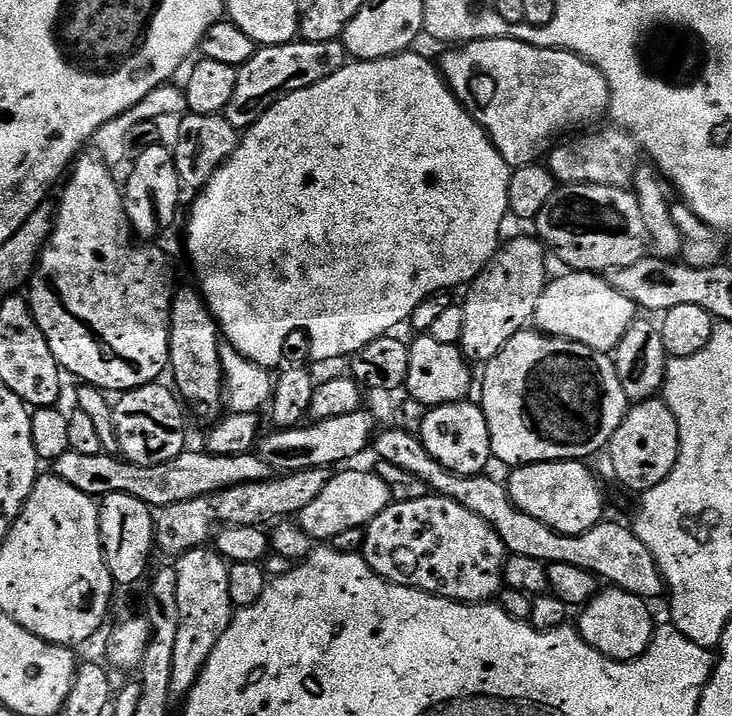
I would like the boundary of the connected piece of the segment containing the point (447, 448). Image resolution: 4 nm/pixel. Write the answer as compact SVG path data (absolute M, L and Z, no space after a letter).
M471 399L459 400L427 409L423 414L424 421L418 427L420 441L438 462L442 462L442 466L446 466L446 470L463 476L479 476L488 463L493 463L490 426L486 426L486 414L479 403Z

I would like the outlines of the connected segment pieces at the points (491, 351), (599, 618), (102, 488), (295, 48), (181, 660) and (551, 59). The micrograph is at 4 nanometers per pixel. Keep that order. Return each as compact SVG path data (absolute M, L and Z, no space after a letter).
M516 236L509 244L507 241L467 289L468 297L462 300L466 326L462 328L458 347L469 361L492 360L514 334L525 331L533 323L538 298L542 298L548 287L550 275L544 261L545 245L532 236Z
M615 586L597 591L596 595L579 609L578 631L591 648L612 660L637 660L650 646L654 635L649 601Z
M207 450L180 452L170 462L162 462L158 466L138 466L116 454L78 454L69 451L62 458L54 461L54 474L78 490L93 498L103 498L110 494L130 494L143 504L159 510L166 506L174 506L178 502L186 502L190 498L202 498L215 492L226 490L230 486L238 486L246 482L262 482L271 480L274 469L262 457L252 452L237 456L211 456Z
M343 39L309 44L293 42L269 48L257 47L250 62L246 62L238 69L238 86L234 86L234 95L224 107L222 115L228 119L230 126L238 130L247 130L283 96L289 96L298 90L306 90L306 86L314 86L322 82L322 78L330 78L330 74L342 70L349 60Z
M205 546L183 553L175 561L178 574L178 638L174 638L174 670L170 674L173 697L184 698L204 673L214 646L226 634L234 615L230 598L230 564L215 547Z
M470 40L466 44L453 47L448 50L441 60L438 60L438 67L448 85L455 94L460 105L467 110L472 117L480 123L480 127L488 133L488 137L492 139L492 144L498 150L498 154L502 154L502 158L508 163L509 169L515 170L525 168L528 164L535 164L541 158L547 157L552 151L554 145L561 138L567 137L569 134L575 133L577 130L587 129L595 120L600 120L609 115L608 103L610 102L610 90L603 72L592 64L583 56L578 56L574 52L563 52L561 48L539 48L533 44L526 42L518 42L517 40Z

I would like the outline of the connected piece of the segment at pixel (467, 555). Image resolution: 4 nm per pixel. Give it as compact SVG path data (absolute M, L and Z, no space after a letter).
M430 494L426 498L417 498L415 502L393 502L368 523L362 535L364 560L383 580L392 584L417 588L447 600L457 600L459 604L495 601L500 588L505 587L504 564L510 553L502 538L498 538L498 530L494 530L486 518L478 518L478 514L445 496Z

